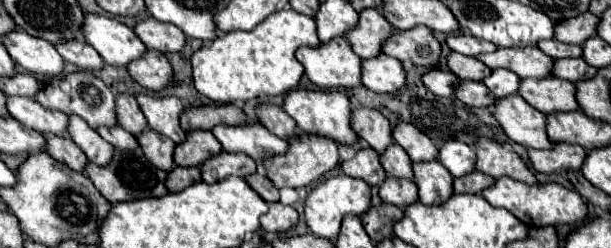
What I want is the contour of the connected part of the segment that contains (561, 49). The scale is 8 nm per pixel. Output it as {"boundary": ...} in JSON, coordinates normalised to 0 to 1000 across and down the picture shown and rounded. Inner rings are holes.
{"boundary":[[[885,165],[882,198],[889,214],[895,214],[899,230],[905,238],[921,238],[921,230],[951,230],[954,222],[954,198],[948,181],[928,181],[928,173],[918,173],[918,165]]]}

